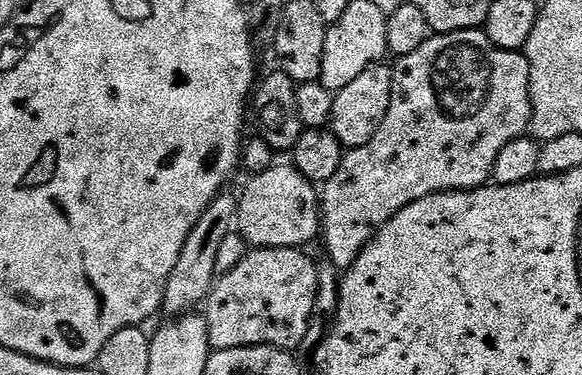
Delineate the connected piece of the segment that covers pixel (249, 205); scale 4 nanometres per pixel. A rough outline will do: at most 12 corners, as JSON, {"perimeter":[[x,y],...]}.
{"perimeter":[[294,165],[254,175],[238,195],[248,247],[306,247],[321,198]]}

